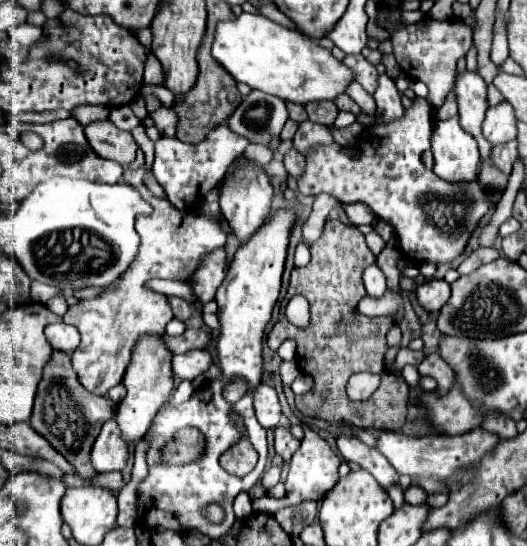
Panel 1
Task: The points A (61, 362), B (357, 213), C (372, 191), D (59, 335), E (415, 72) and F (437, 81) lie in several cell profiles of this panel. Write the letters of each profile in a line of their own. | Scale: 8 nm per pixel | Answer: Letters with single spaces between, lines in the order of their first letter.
A
B
C
D
E F

